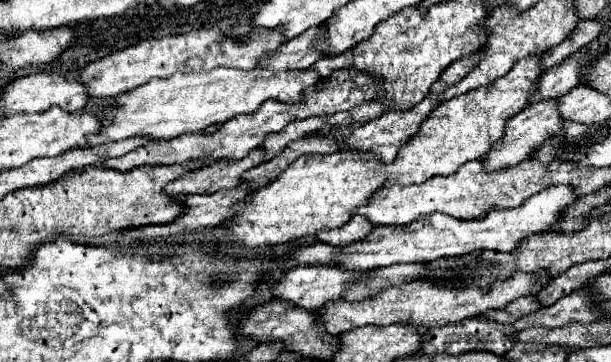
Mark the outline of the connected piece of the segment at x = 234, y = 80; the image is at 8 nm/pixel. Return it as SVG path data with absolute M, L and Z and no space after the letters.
M217 67L209 73L177 73L167 79L153 79L125 95L119 95L115 105L119 107L115 119L107 125L107 129L101 129L97 135L89 135L89 145L99 145L107 141L121 141L131 135L147 135L151 139L173 139L183 133L201 133L209 125L221 125L227 119L243 113L251 113L259 109L259 105L267 99L277 99L285 103L293 103L303 99L305 89L309 87L321 87L323 79L319 75L313 75L313 69L301 69L301 71L279 71L269 73L265 69L233 69L233 67Z

